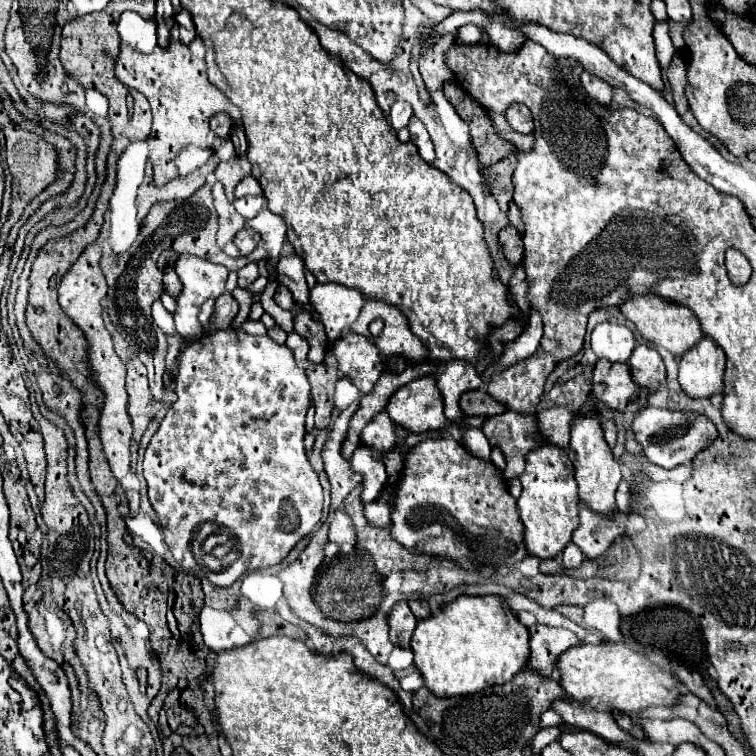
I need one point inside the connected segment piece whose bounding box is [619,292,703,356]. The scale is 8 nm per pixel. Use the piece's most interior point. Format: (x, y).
(673, 326)

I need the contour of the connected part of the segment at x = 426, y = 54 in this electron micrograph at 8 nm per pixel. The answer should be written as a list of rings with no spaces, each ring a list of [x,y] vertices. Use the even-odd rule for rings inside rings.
[[[443,34],[435,44],[421,46],[419,52],[419,72],[423,76],[423,82],[427,90],[439,90],[443,82],[453,80],[451,72],[447,72],[447,66],[443,64],[443,52],[449,48],[451,40],[455,40],[453,34]]]

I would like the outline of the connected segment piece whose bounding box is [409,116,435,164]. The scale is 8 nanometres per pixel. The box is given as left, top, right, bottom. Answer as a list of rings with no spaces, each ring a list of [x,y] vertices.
[[[411,118],[411,124],[409,124],[409,132],[411,132],[411,142],[419,148],[419,154],[425,162],[433,162],[435,160],[435,150],[433,150],[433,142],[431,142],[431,136],[427,132],[427,128],[423,126],[423,122],[419,118]]]

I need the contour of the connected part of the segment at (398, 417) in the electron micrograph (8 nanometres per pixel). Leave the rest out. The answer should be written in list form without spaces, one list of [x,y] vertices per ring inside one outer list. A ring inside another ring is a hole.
[[[423,376],[401,386],[387,404],[389,416],[413,434],[447,426],[443,414],[443,396],[433,376]]]

